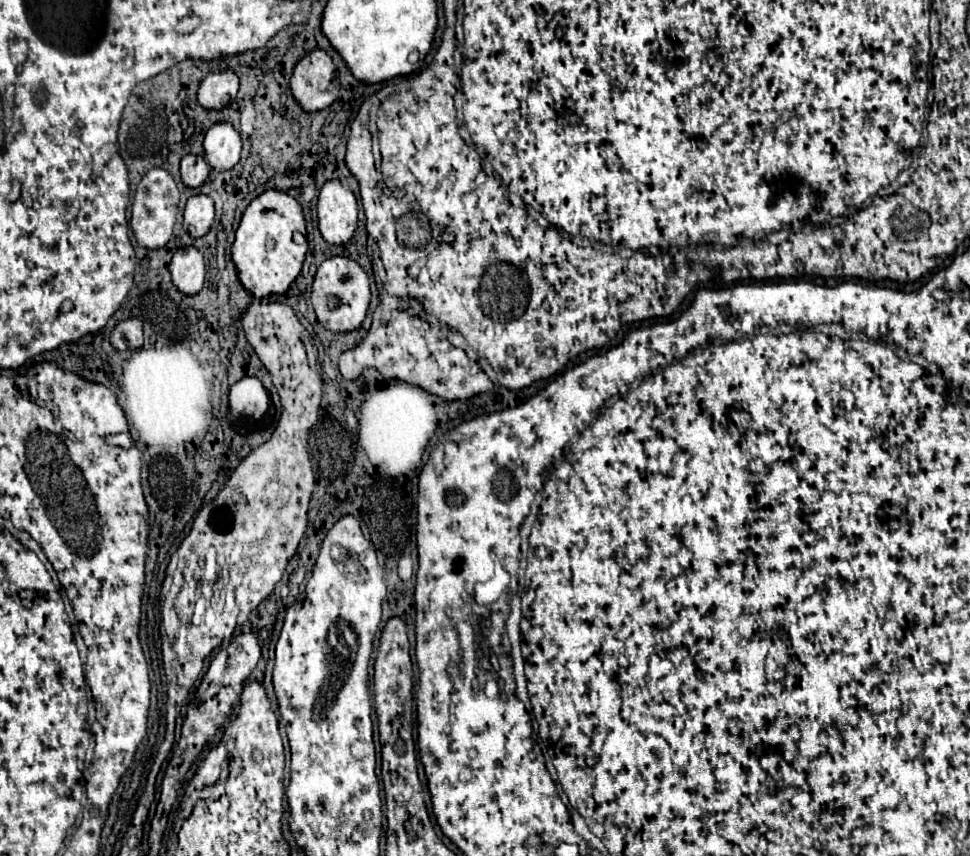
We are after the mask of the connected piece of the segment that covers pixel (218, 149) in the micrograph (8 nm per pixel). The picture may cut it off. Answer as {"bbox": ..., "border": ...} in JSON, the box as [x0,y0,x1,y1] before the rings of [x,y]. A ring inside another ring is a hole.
{"bbox":[204,122,242,170],"border":[[[230,122],[214,124],[204,136],[204,152],[214,170],[228,170],[240,162],[242,138]]]}

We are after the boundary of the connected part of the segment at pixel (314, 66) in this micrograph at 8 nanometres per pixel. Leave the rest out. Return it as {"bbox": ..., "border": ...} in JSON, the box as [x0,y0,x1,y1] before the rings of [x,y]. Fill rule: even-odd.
{"bbox":[290,48,340,112],"border":[[[316,48],[296,64],[290,90],[306,112],[318,112],[338,98],[340,88],[334,88],[334,78],[336,66],[332,58],[322,48]]]}

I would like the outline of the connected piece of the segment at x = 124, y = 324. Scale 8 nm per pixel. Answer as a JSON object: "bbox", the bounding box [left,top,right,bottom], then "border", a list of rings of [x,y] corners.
{"bbox":[110,316,144,350],"border":[[[132,316],[118,322],[110,334],[110,342],[116,350],[136,350],[144,344],[144,330],[142,320]]]}

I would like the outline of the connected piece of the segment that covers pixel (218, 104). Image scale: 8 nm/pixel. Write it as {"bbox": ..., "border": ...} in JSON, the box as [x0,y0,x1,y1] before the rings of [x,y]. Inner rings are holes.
{"bbox":[198,70,238,110],"border":[[[232,70],[208,74],[198,88],[198,100],[204,108],[220,110],[236,98],[238,76]]]}

